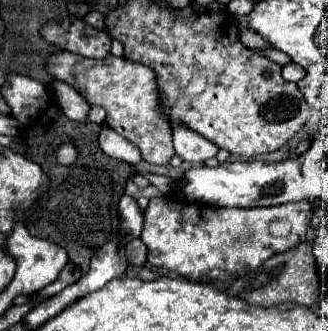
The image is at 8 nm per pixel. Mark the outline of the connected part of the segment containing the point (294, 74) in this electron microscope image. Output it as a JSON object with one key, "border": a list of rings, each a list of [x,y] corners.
{"border":[[[287,63],[287,65],[283,67],[283,77],[285,77],[287,81],[297,83],[299,79],[305,77],[305,69],[303,69],[301,65],[297,65],[297,63]]]}

